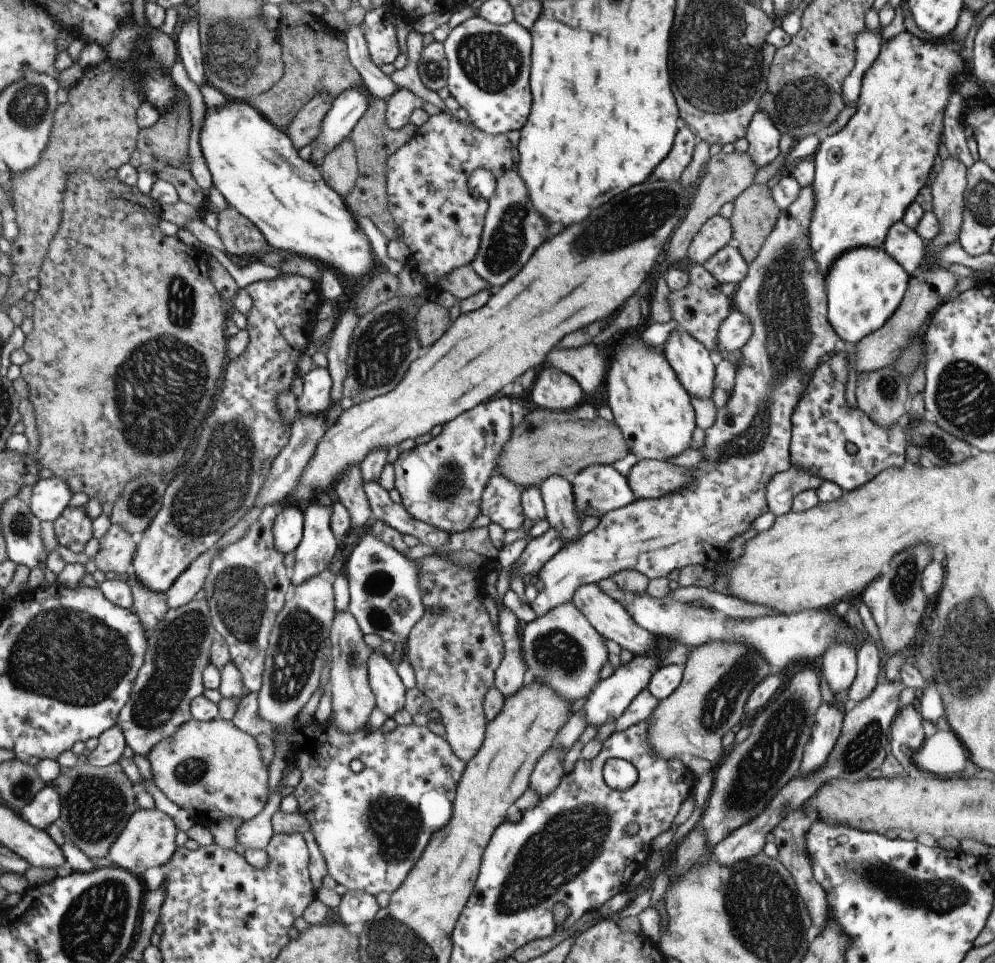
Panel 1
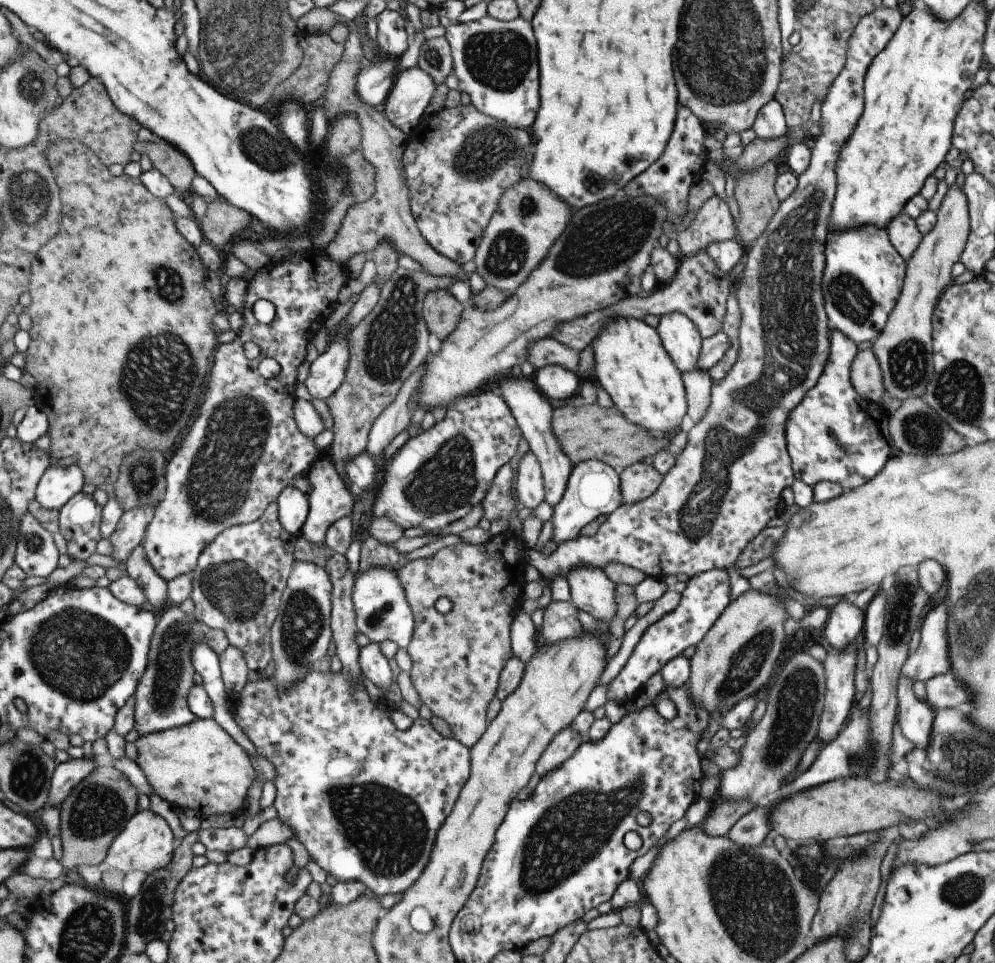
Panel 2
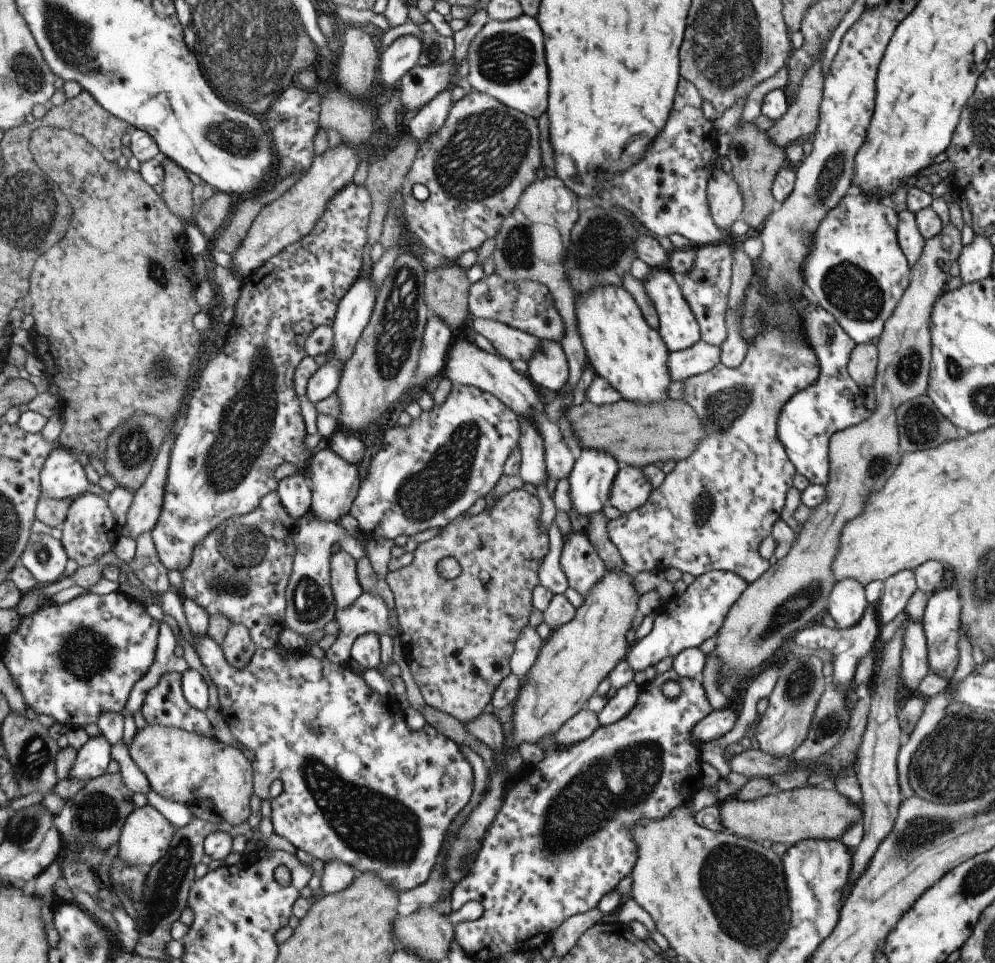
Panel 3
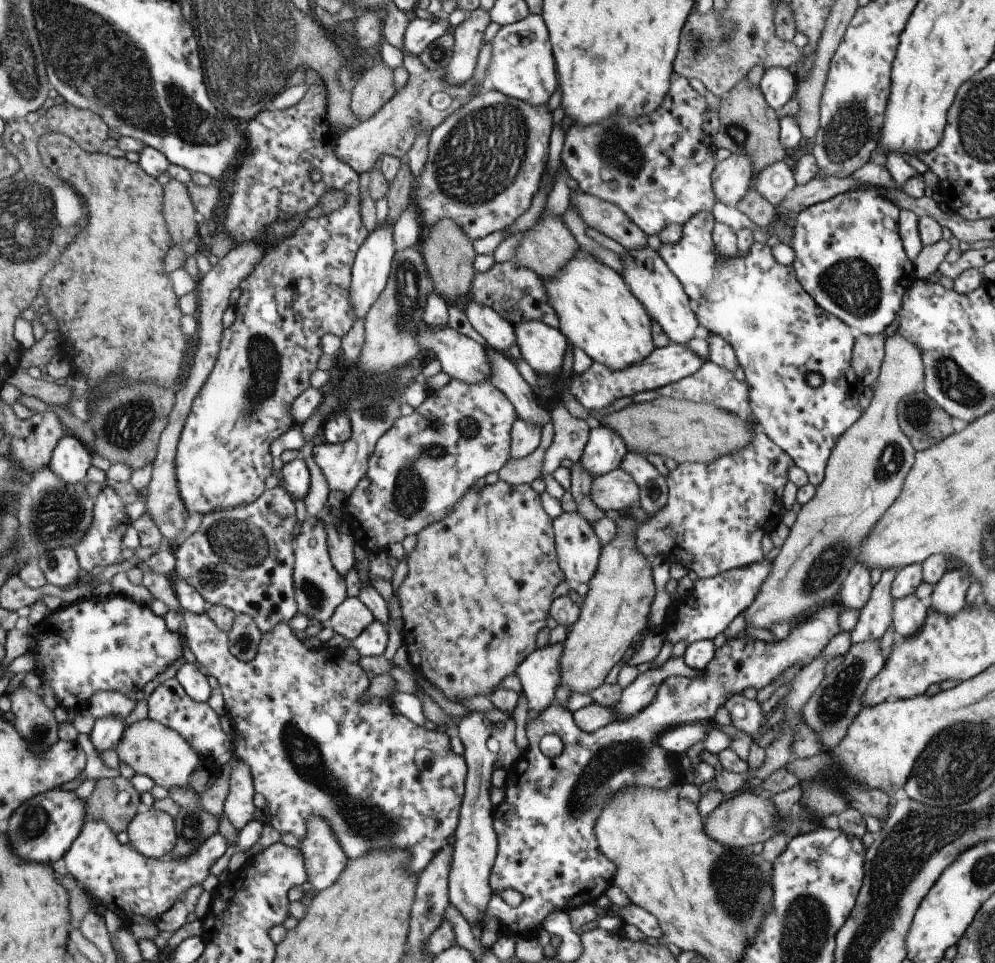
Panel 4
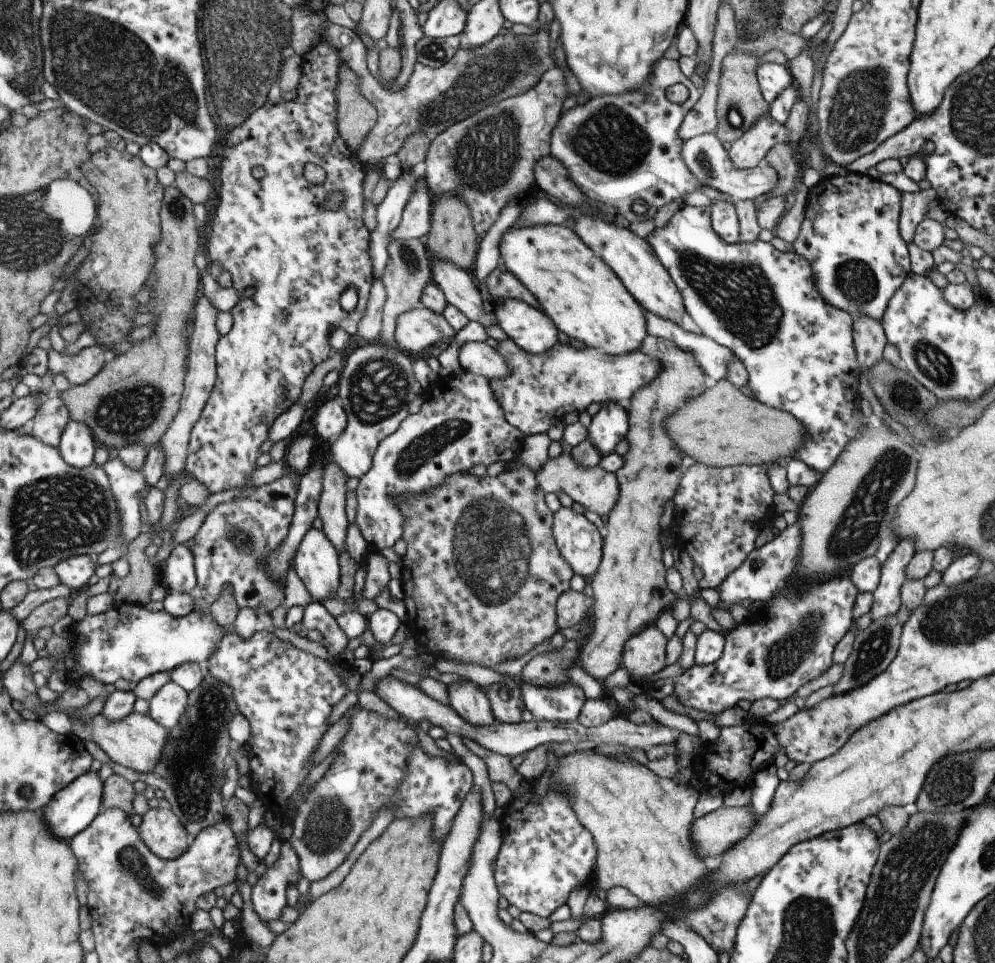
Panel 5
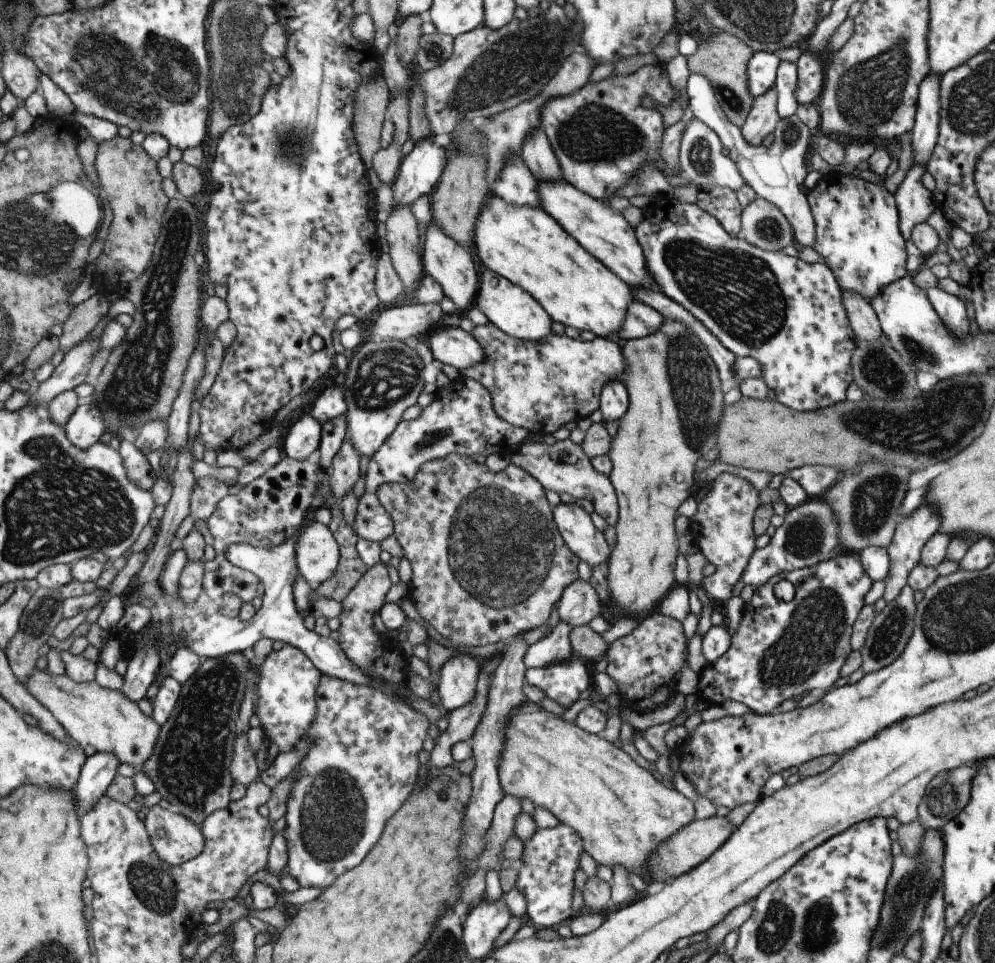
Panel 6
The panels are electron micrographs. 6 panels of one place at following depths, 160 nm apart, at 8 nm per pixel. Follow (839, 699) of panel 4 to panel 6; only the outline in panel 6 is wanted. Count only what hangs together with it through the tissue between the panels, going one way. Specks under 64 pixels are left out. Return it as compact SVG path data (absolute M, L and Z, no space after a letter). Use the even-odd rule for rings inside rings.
M906 584L901 588L901 592L873 617L871 626L864 638L865 642L859 650L862 656L860 668L864 674L889 666L891 661L894 661L902 653L914 627L915 611L916 604L913 602L913 590Z

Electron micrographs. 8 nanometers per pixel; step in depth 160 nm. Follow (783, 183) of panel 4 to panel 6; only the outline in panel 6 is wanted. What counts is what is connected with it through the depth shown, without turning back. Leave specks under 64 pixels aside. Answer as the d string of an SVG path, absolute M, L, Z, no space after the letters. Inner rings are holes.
M693 116L683 127L679 147L677 147L677 157L682 176L695 185L714 184L730 188L735 192L744 182L738 170L728 156L721 154L722 148L719 137L703 122Z

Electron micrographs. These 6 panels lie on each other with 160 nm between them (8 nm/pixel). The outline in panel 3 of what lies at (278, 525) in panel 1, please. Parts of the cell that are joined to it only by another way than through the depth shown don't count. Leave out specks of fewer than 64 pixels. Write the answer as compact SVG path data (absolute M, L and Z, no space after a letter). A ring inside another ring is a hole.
M301 471L280 479L274 491L279 497L279 502L293 520L297 521L300 516L310 510L310 486Z

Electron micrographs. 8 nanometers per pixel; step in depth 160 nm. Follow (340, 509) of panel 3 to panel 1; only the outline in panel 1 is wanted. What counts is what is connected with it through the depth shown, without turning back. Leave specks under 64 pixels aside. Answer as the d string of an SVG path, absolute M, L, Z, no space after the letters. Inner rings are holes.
M313 500L302 507L302 514L302 536L295 548L295 562L288 576L293 588L311 576L325 575L338 541L329 529L329 507Z

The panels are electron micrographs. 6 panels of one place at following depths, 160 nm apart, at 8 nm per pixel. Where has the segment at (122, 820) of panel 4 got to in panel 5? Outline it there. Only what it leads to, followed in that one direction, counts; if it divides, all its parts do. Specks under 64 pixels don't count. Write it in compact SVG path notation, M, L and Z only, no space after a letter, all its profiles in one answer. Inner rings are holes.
M113 773L103 782L100 811L118 808L129 815L134 795L131 783L128 783L122 776Z

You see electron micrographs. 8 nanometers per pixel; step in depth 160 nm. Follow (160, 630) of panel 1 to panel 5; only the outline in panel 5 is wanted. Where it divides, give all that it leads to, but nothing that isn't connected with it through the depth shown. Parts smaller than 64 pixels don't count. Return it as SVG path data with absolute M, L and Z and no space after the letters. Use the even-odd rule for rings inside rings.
M169 681L148 701L148 715L153 722L159 723L166 731L177 724L186 703L186 692Z

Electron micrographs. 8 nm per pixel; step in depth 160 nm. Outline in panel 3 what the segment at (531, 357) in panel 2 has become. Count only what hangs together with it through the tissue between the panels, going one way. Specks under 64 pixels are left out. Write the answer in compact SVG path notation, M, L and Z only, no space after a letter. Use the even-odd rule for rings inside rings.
M474 317L471 326L489 340L497 355L508 361L527 360L540 347L538 338L498 320Z

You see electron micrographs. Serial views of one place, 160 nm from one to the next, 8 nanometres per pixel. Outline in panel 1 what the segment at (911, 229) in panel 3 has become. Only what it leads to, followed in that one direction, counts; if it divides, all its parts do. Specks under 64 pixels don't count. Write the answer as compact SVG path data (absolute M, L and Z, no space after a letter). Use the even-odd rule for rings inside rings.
M899 220L890 227L881 248L905 270L905 274L911 275L922 264L924 244L914 230Z

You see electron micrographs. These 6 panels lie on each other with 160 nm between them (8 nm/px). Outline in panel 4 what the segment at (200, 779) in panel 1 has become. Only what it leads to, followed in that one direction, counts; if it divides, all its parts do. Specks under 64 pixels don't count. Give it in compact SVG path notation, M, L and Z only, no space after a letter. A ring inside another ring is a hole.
M149 717L137 719L122 730L114 751L119 762L132 768L135 773L153 779L154 784L169 790L171 787L187 787L189 775L197 766L198 756L188 742L177 731L163 726ZM235 757L231 758L229 762L232 769L228 775L228 794L223 803L222 812L227 816L231 826L239 832L247 822L253 819L255 789L245 763Z

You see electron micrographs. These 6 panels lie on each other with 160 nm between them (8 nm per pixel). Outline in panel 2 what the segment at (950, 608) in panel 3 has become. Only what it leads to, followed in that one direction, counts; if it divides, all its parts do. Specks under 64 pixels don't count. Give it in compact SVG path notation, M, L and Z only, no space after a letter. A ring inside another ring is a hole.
M944 603L931 608L919 626L919 646L909 653L899 670L898 680L930 680L937 674L949 673L949 654L945 644L945 618L947 606Z

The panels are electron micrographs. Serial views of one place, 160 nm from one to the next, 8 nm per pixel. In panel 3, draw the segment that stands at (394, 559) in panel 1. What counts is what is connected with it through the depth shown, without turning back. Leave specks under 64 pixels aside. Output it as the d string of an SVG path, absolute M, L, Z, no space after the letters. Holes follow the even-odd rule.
M361 593L352 603L349 603L344 609L337 609L334 612L335 624L337 624L338 633L336 635L336 639L333 644L331 644L330 648L327 649L323 654L323 659L328 659L331 663L347 663L350 660L350 649L355 637L361 636L365 633L374 632L378 637L381 634L387 634L391 638L395 634L398 636L398 626L395 627L391 625L388 620L390 619L390 611L387 608L387 605L384 603L382 599L376 597L375 595L370 595L369 593Z

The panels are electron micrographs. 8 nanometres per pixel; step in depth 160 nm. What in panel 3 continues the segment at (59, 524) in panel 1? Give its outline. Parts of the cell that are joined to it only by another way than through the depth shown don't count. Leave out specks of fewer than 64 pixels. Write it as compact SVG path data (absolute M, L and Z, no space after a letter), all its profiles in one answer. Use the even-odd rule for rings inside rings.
M92 493L76 498L66 510L66 515L59 526L60 542L65 548L66 556L76 562L79 567L94 565L105 552L113 550L113 544L119 535L119 525L116 524L110 507L105 498Z

